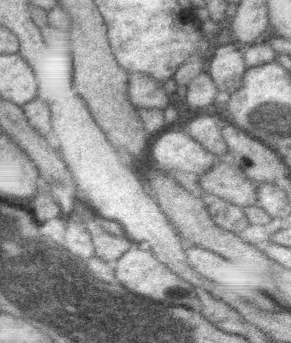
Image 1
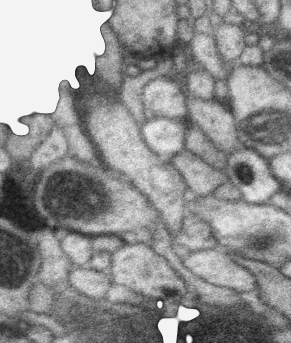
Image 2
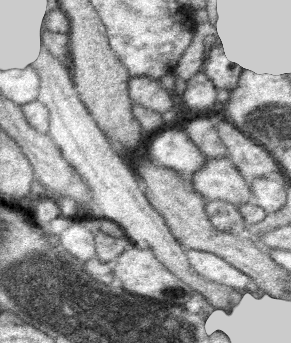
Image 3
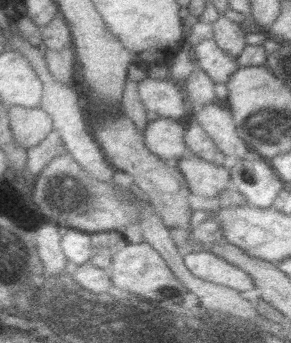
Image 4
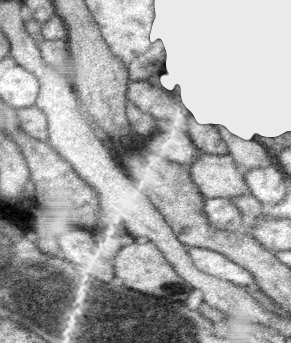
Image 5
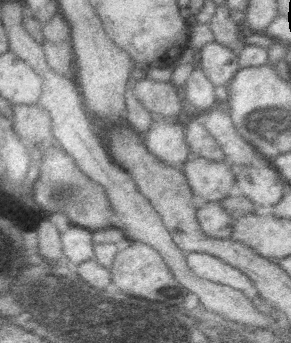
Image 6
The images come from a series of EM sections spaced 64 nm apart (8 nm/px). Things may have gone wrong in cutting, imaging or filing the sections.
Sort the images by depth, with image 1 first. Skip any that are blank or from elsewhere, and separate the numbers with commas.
1, 3, 5, 6, 4, 2

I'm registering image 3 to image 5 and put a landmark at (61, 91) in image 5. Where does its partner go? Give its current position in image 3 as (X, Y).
(63, 87)

